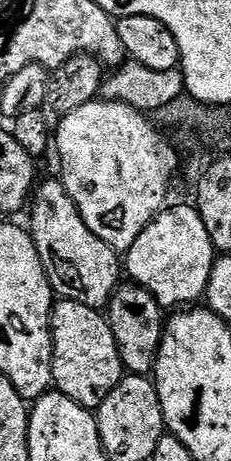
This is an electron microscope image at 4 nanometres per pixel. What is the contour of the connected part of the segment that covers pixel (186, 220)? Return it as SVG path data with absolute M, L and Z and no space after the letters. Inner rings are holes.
M191 203L176 204L173 208L168 206L157 212L156 217L144 227L142 234L138 234L134 246L130 246L126 253L126 272L127 275L128 272L132 275L129 277L135 283L140 284L146 290L150 290L150 294L154 294L154 298L160 303L161 309L176 310L181 306L195 305L203 297L210 282L213 259L212 239L202 222L200 213Z

